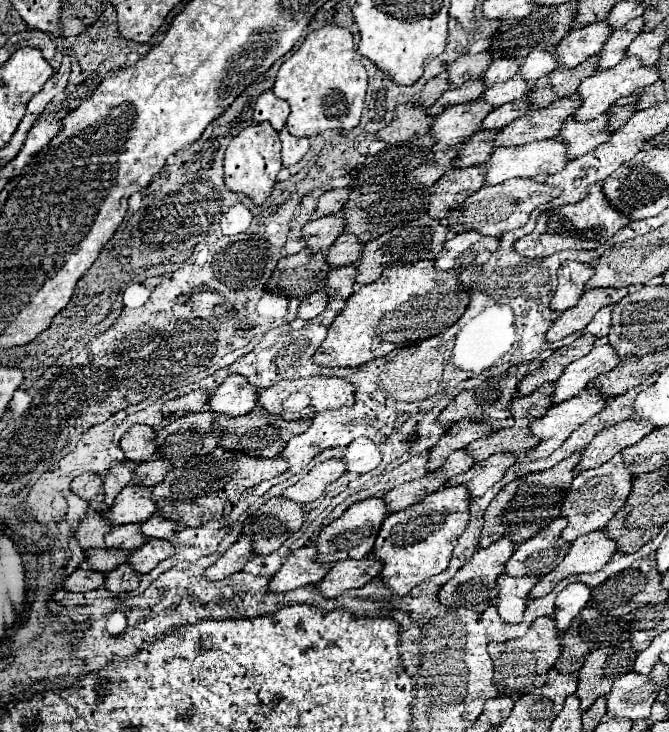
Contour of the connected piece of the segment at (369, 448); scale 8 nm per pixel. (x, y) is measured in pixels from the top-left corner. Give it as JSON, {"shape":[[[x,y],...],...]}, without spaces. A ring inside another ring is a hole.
{"shape":[[[360,437],[346,447],[346,455],[342,461],[352,473],[368,473],[382,463],[382,451],[374,441]]]}

